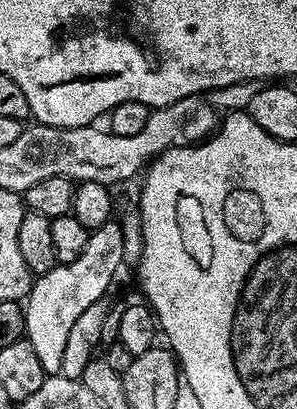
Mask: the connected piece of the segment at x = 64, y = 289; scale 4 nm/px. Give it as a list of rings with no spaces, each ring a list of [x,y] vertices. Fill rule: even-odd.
[[[111,219],[91,230],[87,246],[79,259],[68,264],[57,264],[52,271],[41,273],[33,280],[30,293],[24,301],[24,337],[32,343],[47,376],[61,374],[64,350],[73,324],[88,307],[106,295],[104,293],[109,289],[118,269],[125,264],[123,255],[123,229],[117,220]]]

